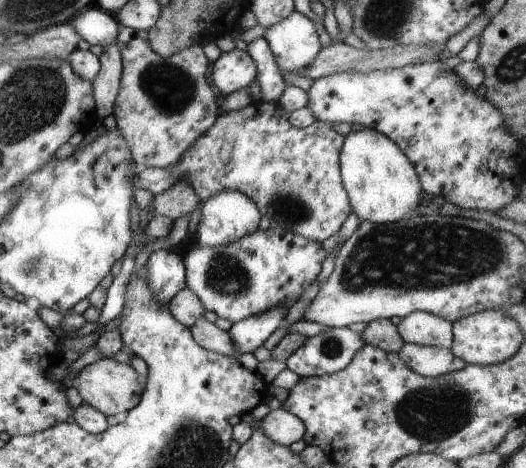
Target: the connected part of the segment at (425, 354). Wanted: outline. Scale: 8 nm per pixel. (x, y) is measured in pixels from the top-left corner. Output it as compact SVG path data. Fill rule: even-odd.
M402 342L398 356L410 370L431 377L449 371L454 358L450 348L422 346L409 342Z

